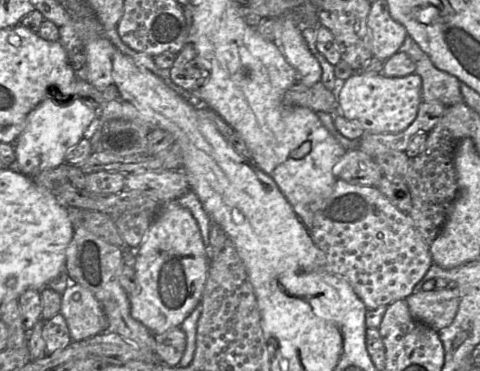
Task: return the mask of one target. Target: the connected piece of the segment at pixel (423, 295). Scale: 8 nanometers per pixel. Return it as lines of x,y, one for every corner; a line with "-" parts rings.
456,287
418,291
406,298
411,316
439,331
448,327
454,320
460,294

